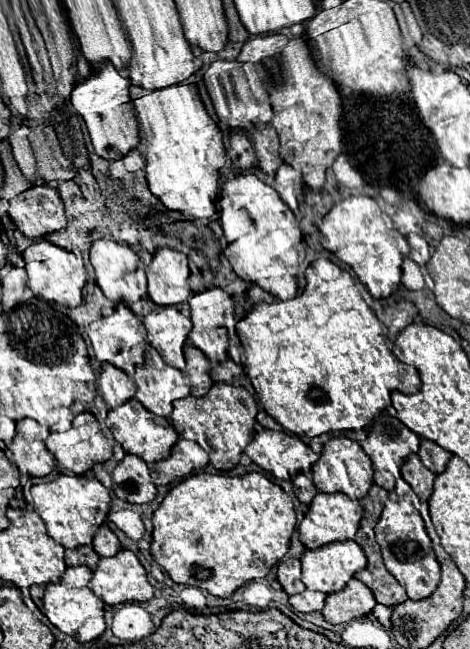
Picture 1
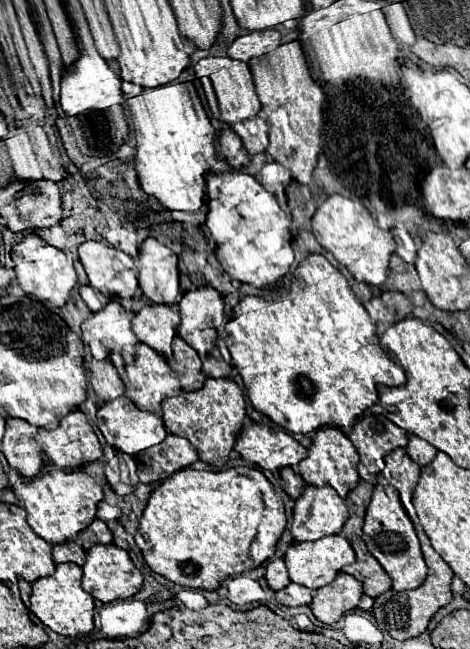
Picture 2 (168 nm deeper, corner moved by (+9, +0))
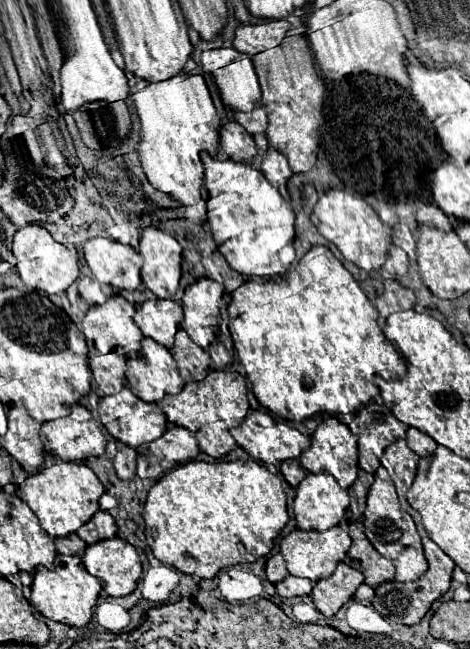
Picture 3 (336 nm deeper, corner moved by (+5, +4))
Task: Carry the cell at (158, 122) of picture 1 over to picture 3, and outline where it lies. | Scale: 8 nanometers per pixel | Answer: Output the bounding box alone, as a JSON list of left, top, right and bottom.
[131,74,221,206]

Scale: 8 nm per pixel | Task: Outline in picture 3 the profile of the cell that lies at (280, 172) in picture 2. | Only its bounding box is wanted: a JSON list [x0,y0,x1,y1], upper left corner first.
[261,148,291,186]

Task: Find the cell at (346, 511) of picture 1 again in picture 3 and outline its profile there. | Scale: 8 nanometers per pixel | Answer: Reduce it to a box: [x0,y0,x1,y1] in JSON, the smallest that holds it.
[293,474,349,530]

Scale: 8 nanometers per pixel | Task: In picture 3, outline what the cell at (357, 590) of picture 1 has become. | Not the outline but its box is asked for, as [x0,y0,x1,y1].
[311,562,363,616]

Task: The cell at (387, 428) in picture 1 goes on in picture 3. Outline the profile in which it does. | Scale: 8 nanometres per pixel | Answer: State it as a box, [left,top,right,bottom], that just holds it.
[351,402,407,474]

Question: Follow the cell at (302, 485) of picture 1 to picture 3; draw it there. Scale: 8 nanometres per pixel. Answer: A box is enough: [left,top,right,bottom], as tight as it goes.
[281,460,305,486]

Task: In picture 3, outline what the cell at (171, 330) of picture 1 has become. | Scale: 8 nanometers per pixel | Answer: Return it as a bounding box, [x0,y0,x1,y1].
[133,300,183,348]

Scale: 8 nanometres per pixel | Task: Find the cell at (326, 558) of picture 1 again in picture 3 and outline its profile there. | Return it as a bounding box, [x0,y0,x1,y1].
[281,526,351,582]

